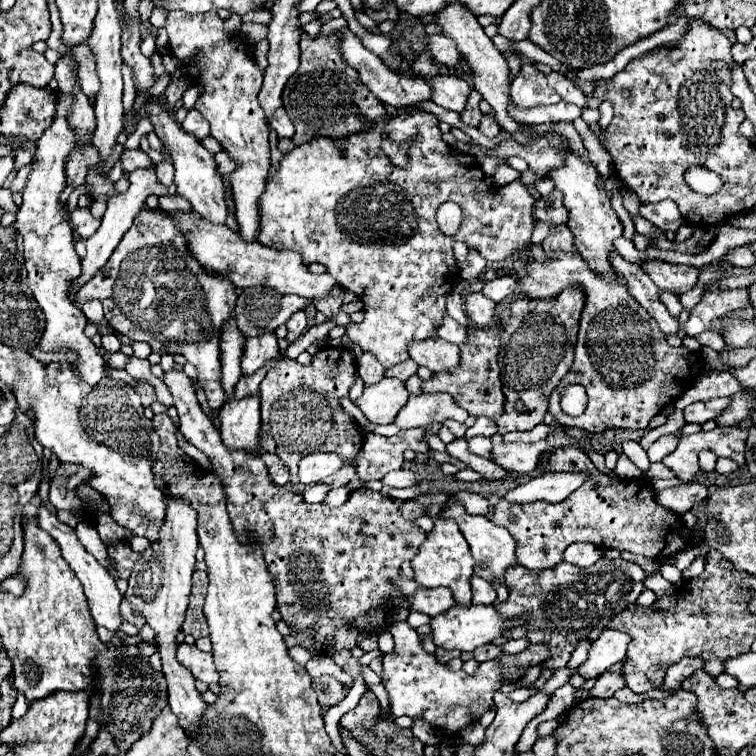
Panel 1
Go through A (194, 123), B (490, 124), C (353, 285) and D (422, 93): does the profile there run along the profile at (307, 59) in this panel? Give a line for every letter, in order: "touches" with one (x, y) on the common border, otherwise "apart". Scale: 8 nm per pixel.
A: apart
B: apart
C: touches (343, 139)
D: touches (357, 71)

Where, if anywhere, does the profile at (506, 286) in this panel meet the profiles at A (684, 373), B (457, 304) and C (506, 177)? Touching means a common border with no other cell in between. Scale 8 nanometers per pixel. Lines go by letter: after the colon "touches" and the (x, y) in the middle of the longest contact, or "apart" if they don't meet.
A: touches (517, 279)
B: apart
C: apart

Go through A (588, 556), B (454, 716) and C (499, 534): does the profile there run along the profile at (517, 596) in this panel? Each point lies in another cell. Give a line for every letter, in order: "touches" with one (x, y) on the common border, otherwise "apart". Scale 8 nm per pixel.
A: touches (579, 566)
B: touches (548, 649)
C: touches (507, 571)

